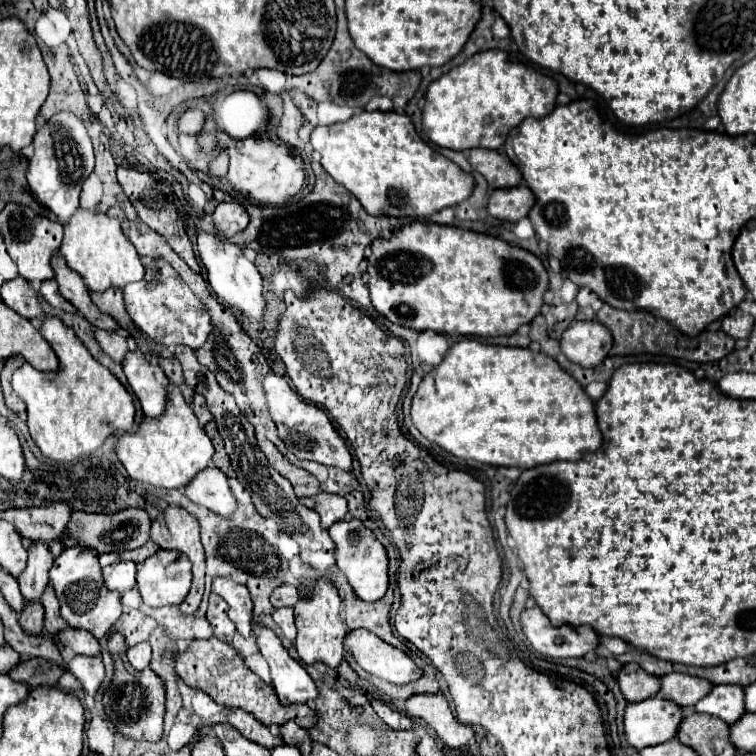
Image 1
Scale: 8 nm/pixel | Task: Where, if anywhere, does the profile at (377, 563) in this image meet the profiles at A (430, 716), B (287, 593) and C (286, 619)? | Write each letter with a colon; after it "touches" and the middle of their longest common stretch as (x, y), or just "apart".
A: apart
B: apart
C: apart

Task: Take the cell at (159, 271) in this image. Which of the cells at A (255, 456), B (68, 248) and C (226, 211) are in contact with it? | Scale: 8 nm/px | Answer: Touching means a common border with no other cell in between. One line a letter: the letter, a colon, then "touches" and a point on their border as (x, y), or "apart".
A: touches (185, 345)
B: touches (137, 281)
C: apart

